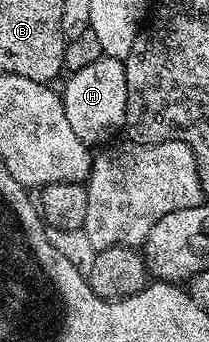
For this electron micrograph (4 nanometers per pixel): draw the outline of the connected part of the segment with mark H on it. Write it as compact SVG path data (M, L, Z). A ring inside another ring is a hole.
M100 57L97 63L71 73L61 91L65 117L77 137L88 145L101 143L123 129L128 106L128 84L122 58Z

